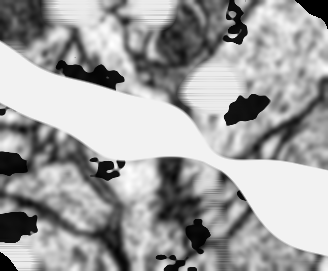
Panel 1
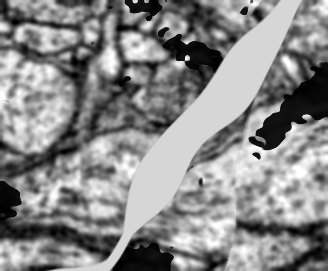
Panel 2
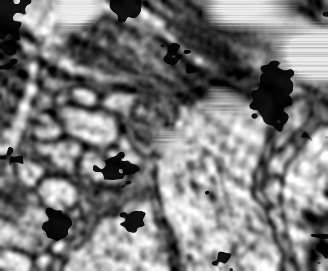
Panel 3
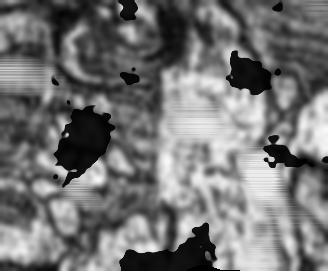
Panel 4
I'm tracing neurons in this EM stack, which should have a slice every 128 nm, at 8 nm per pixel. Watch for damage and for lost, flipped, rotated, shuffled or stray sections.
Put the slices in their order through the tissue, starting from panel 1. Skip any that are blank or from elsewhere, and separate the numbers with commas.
1, 2, 4, 3

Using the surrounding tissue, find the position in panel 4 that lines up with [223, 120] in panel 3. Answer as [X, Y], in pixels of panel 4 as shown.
[219, 107]

